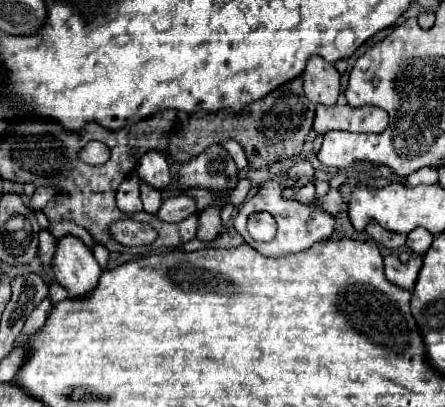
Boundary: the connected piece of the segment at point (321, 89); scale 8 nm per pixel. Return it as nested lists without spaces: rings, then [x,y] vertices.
[[[319,55],[309,57],[305,73],[303,73],[303,91],[311,103],[323,103],[323,105],[335,105],[339,97],[339,71],[333,63],[325,61]]]

